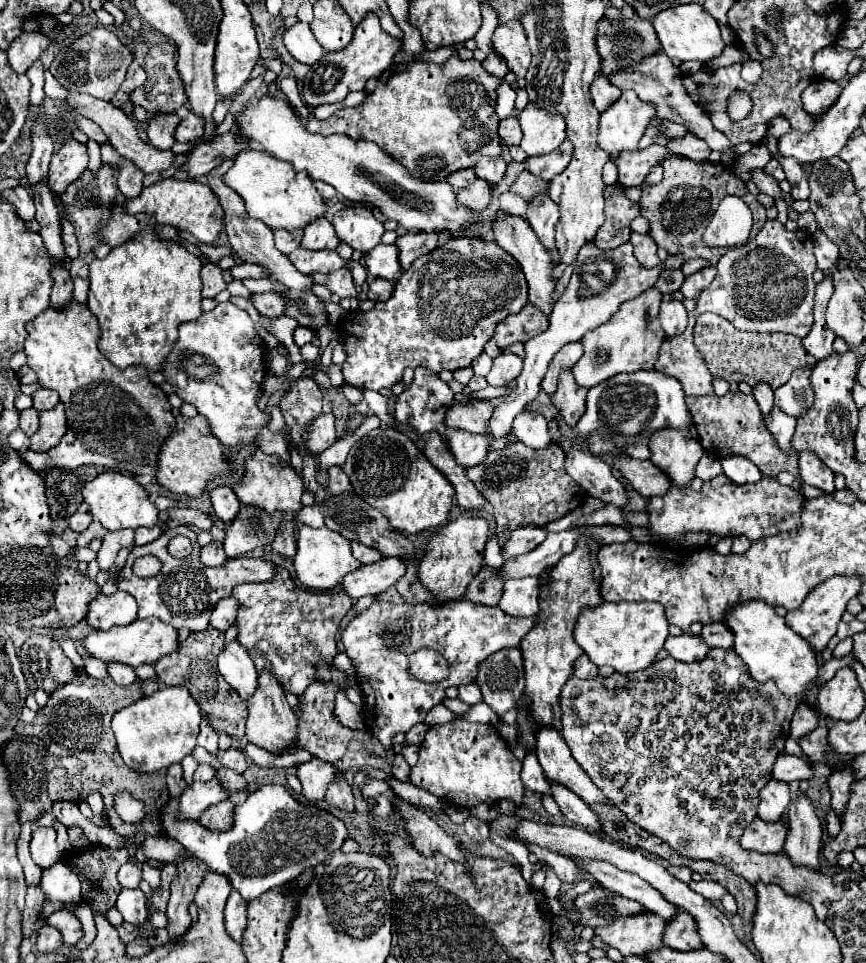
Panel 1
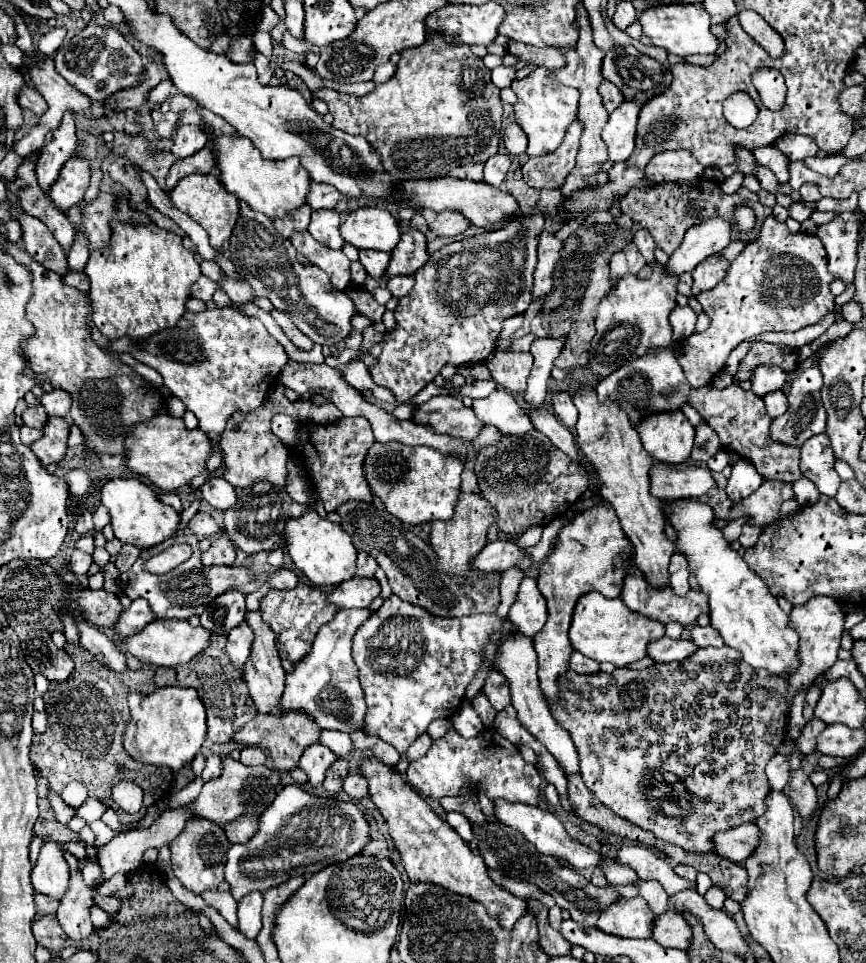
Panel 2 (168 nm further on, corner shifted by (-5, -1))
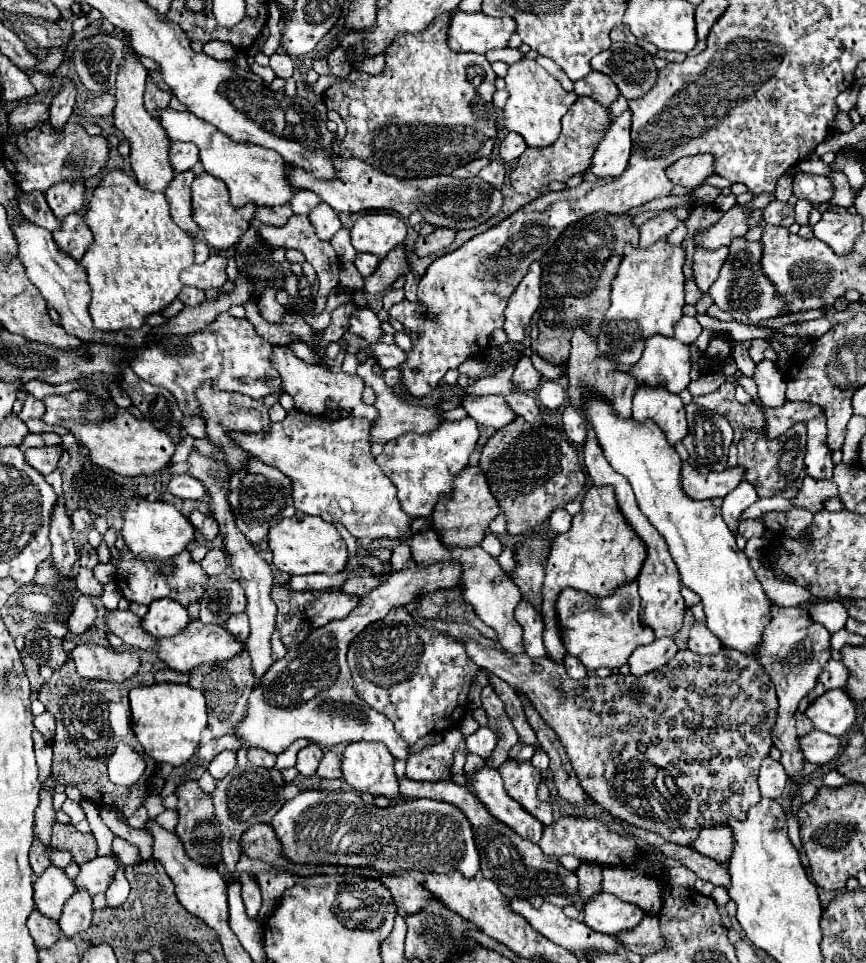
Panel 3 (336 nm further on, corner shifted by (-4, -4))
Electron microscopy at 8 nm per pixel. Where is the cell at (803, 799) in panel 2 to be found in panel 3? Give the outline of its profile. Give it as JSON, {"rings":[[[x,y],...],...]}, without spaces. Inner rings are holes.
{"rings":[[[773,605],[771,623],[765,627],[757,657],[771,675],[779,699],[777,723],[773,727],[773,745],[781,751],[781,765],[785,767],[789,779],[797,779],[803,771],[803,759],[801,747],[797,747],[795,711],[799,701],[815,687],[825,663],[831,659],[831,635],[829,631],[825,631],[825,627],[821,627],[821,623],[813,623],[813,619],[809,619],[809,611],[805,611],[803,605],[795,607]]]}

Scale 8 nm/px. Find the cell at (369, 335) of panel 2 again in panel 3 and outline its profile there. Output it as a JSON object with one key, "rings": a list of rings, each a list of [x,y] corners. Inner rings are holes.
{"rings":[[[359,349],[359,353],[365,355],[365,361],[363,361],[363,365],[357,367],[357,375],[365,381],[365,385],[369,385],[375,391],[375,397],[377,397],[375,407],[379,411],[379,421],[373,423],[373,427],[371,427],[371,441],[391,441],[391,439],[397,439],[397,437],[401,437],[405,433],[411,433],[411,431],[413,433],[431,433],[433,429],[437,429],[443,423],[443,417],[441,417],[443,409],[439,409],[439,407],[409,405],[401,395],[395,393],[393,387],[385,385],[385,381],[383,381],[381,375],[377,375],[373,371],[373,367],[375,367],[377,361],[369,355],[369,351],[367,349]]]}

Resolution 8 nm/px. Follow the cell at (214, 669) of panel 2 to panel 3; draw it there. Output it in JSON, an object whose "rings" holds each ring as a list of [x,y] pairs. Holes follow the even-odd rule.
{"rings":[[[243,651],[241,655],[235,655],[233,659],[225,663],[201,663],[201,667],[195,667],[195,671],[189,673],[187,685],[193,689],[199,689],[205,695],[207,713],[209,713],[209,729],[213,737],[223,737],[227,733],[233,733],[233,727],[237,727],[237,723],[245,717],[249,695],[255,685],[249,653]]]}

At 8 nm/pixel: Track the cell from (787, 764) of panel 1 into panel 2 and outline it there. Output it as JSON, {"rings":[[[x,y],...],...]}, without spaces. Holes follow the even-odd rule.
{"rings":[[[780,754],[772,756],[770,762],[766,764],[766,776],[770,782],[770,790],[782,792],[786,788],[786,784],[790,782],[790,768],[786,764],[786,758]]]}

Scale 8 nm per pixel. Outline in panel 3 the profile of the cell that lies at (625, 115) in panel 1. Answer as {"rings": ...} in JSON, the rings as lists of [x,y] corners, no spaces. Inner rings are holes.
{"rings":[[[627,109],[611,123],[609,131],[595,149],[591,171],[597,177],[621,175],[625,171],[631,153],[629,129],[631,129],[631,111]]]}

